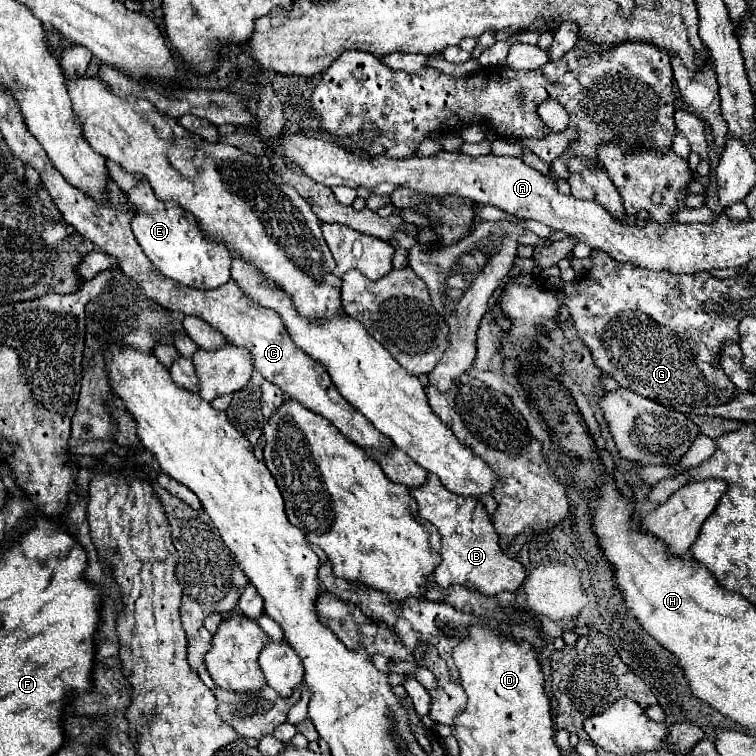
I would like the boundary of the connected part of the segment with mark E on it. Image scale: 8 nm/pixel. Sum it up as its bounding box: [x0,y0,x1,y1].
[128,182,230,290]

